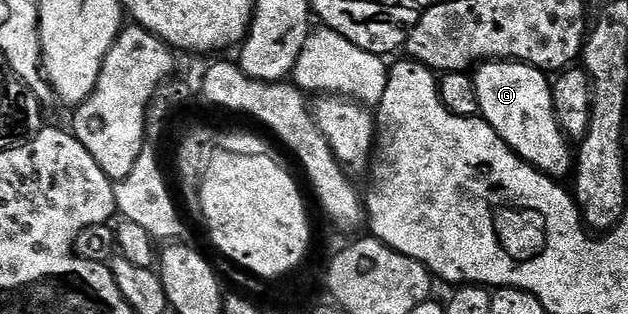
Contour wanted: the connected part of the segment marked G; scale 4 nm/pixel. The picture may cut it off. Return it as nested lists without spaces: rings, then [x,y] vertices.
[[[490,61],[480,64],[476,68],[473,80],[475,81],[475,89],[479,93],[480,118],[489,123],[491,129],[495,129],[495,133],[499,133],[499,137],[518,157],[536,167],[544,175],[558,181],[564,180],[564,175],[568,171],[570,174],[574,170],[575,151],[570,140],[565,138],[557,115],[553,111],[553,88],[550,76],[546,72],[516,61]]]

